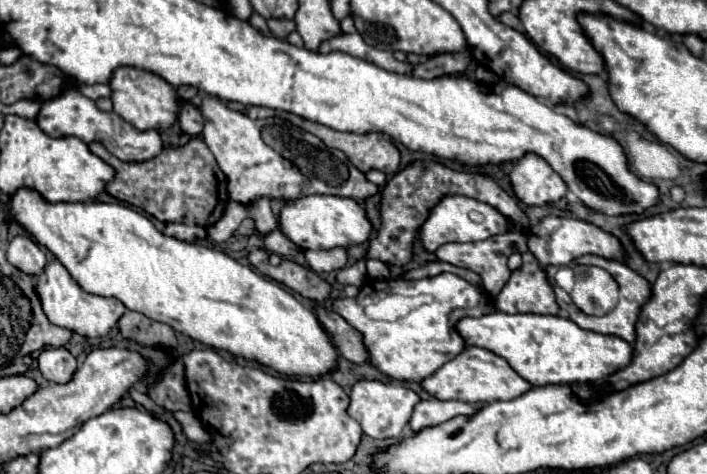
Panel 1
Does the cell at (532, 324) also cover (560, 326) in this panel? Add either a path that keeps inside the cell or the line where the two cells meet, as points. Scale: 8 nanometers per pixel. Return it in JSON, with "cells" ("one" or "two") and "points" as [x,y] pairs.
{"cells":"one","points":[[545,322]]}

